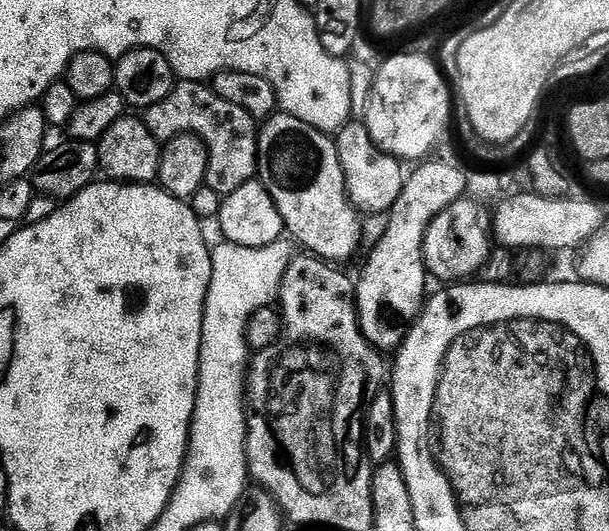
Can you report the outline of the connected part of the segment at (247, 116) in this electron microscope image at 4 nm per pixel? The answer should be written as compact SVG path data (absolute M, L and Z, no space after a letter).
M180 80L173 92L161 103L153 103L145 111L149 131L160 143L191 133L200 137L209 151L209 171L206 188L226 195L256 180L259 168L260 122L245 107L237 107L229 99L223 99L210 84L202 81Z

